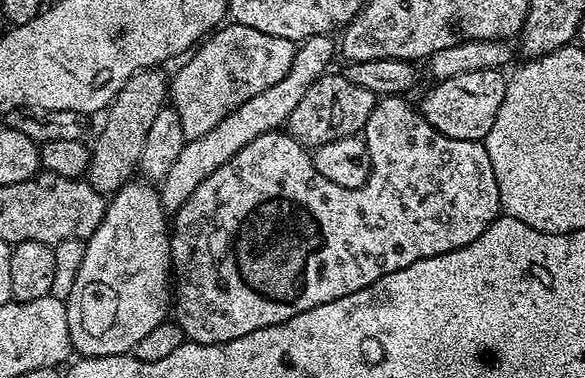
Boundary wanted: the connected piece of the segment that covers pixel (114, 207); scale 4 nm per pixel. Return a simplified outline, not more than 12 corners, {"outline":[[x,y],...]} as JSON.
{"outline":[[159,189],[111,195],[66,299],[73,351],[135,351],[174,302]]}

